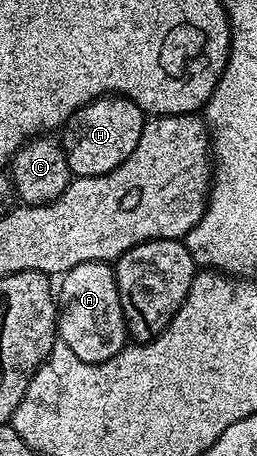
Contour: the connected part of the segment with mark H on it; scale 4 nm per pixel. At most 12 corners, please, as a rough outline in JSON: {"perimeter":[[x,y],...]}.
{"perimeter":[[121,95],[96,97],[60,133],[74,177],[111,173],[148,117]]}

